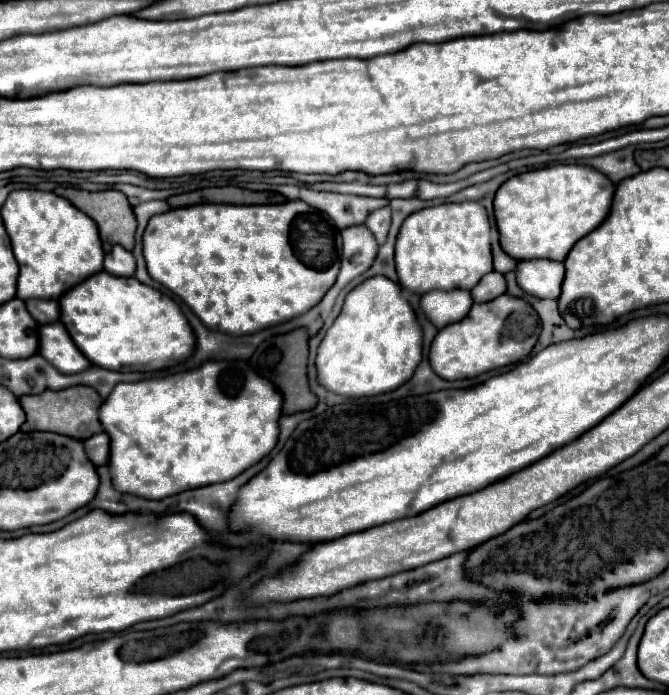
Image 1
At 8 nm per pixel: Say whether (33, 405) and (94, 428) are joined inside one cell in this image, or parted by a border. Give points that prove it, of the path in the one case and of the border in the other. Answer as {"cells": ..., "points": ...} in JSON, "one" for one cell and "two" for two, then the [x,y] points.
{"cells":"one","points":[[60,424]]}

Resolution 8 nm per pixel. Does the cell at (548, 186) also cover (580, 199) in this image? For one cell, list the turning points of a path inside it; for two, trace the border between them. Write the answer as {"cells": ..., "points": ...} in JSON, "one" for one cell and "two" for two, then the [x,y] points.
{"cells":"one","points":[[568,200]]}

